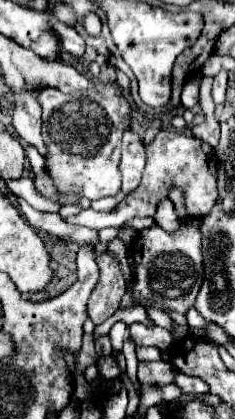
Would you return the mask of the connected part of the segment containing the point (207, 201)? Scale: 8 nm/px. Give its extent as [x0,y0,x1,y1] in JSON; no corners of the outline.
[65,131,217,229]

